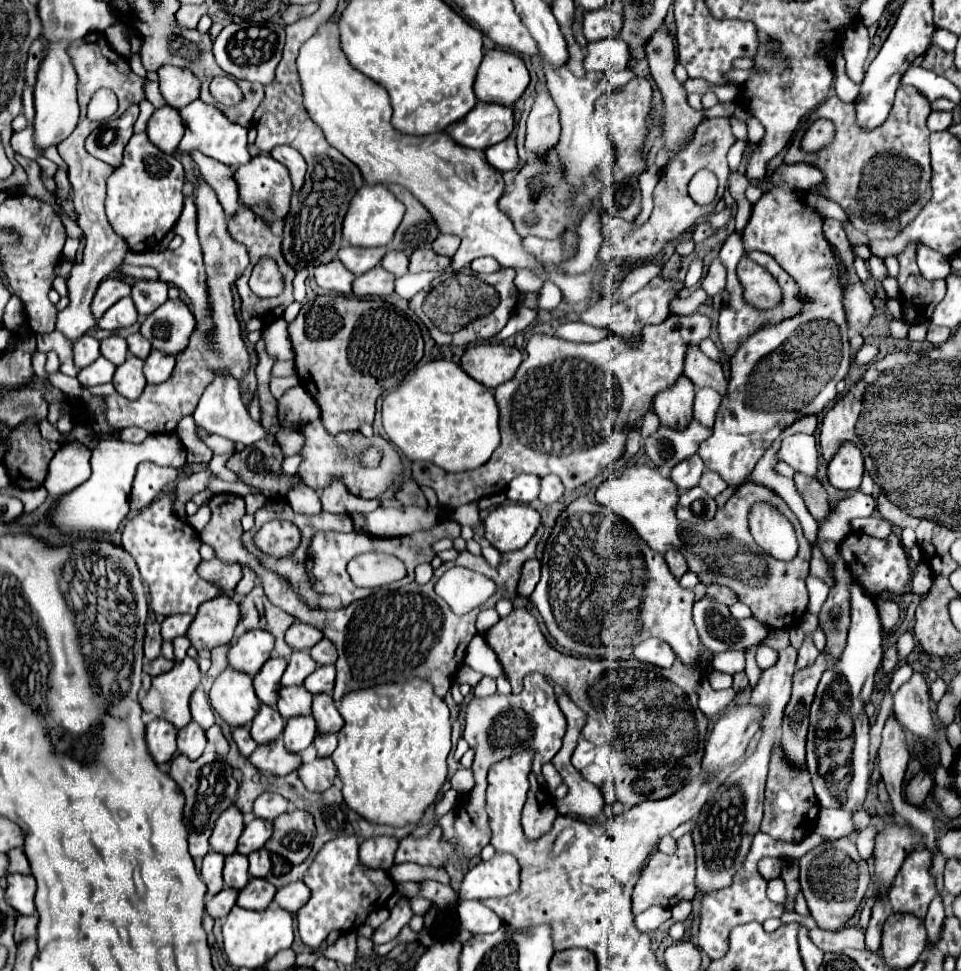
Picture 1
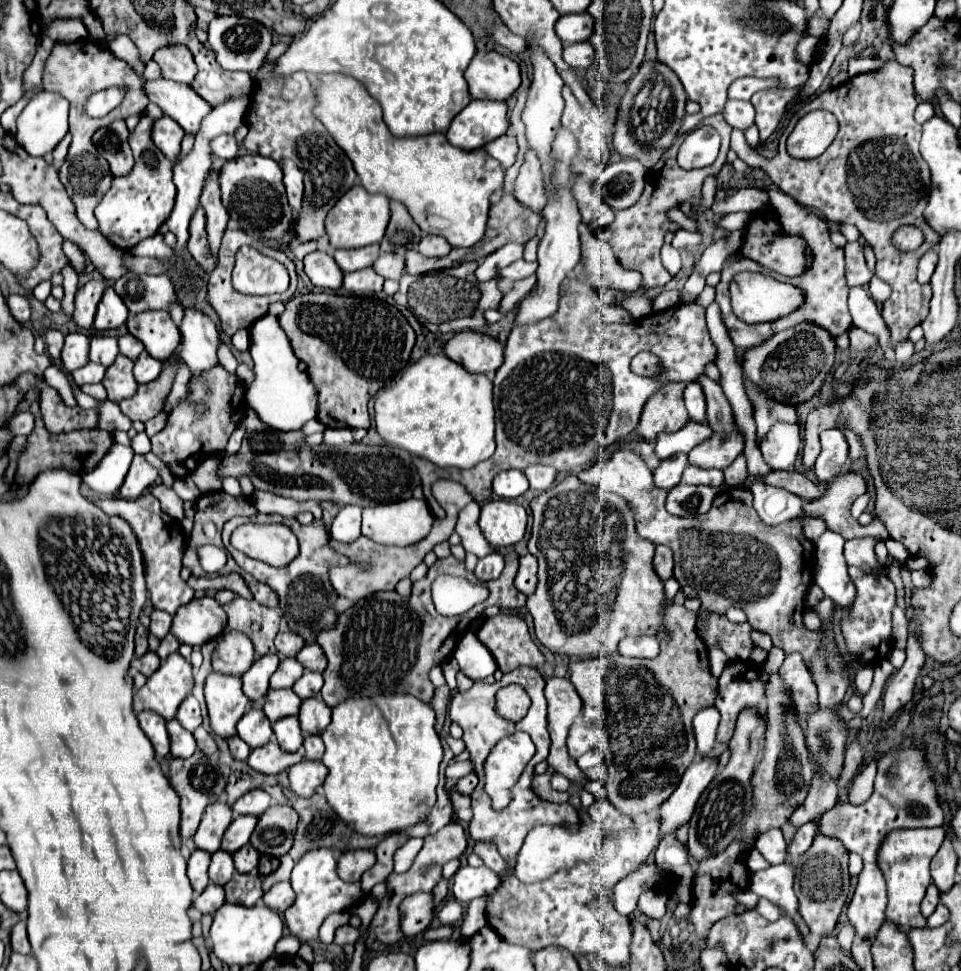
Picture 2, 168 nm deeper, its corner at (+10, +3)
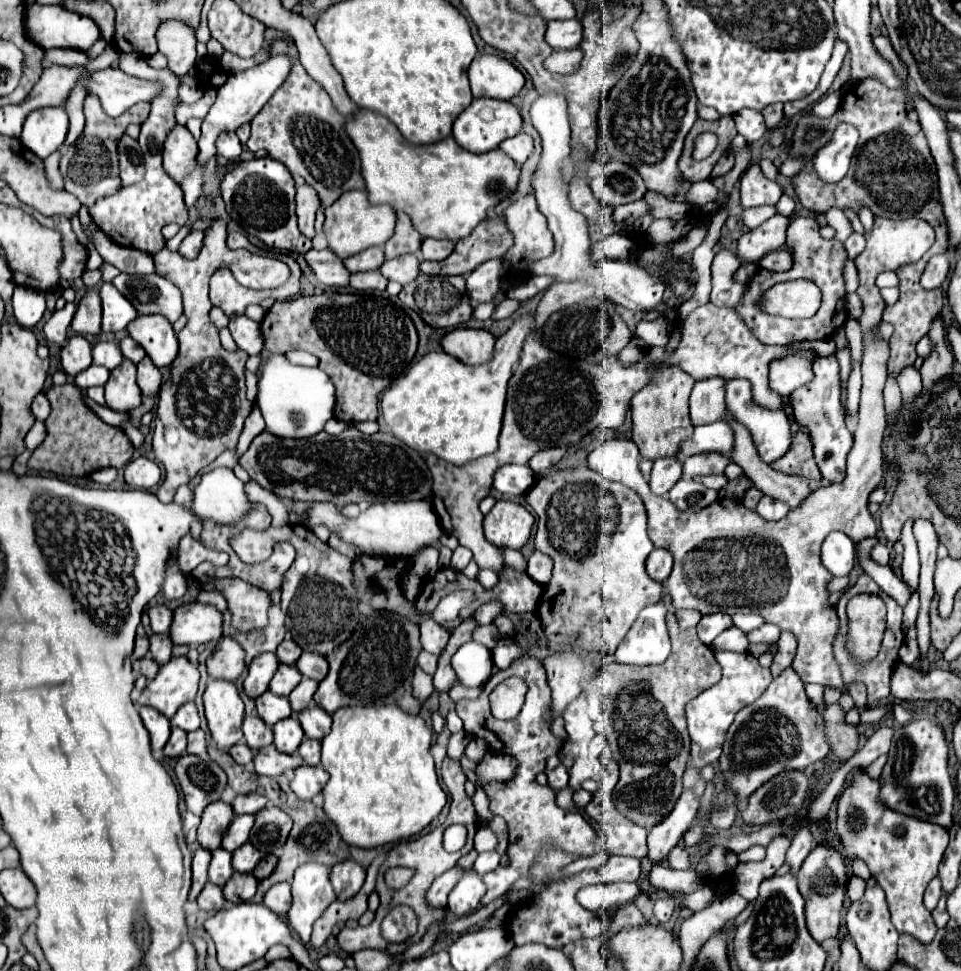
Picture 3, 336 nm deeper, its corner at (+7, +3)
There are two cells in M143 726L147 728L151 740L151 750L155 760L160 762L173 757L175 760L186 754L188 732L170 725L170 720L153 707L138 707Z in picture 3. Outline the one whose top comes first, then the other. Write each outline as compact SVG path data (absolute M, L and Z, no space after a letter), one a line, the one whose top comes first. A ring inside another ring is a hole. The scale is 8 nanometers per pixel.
M141 706L138 707L139 715L143 721L143 726L147 728L151 740L151 750L155 760L160 762L165 761L163 748L169 741L171 735L170 720L161 712L153 707Z
M172 726L169 741L167 741L167 745L163 748L165 759L168 760L169 757L173 757L172 760L179 758L181 755L186 754L187 748L188 732L184 729Z

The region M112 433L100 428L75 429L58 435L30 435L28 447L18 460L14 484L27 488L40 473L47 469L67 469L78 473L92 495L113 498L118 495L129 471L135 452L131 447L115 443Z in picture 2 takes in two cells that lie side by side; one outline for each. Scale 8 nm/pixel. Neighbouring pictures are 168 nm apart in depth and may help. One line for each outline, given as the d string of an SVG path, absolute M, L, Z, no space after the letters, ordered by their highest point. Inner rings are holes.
M100 428L75 429L75 431L58 433L58 435L30 435L28 447L18 460L14 484L27 488L40 473L47 469L67 469L67 471L83 473L94 470L97 463L106 456L107 450L114 445L112 433Z
M114 442L95 469L83 473L83 483L90 488L92 495L113 498L118 495L134 457L131 447Z

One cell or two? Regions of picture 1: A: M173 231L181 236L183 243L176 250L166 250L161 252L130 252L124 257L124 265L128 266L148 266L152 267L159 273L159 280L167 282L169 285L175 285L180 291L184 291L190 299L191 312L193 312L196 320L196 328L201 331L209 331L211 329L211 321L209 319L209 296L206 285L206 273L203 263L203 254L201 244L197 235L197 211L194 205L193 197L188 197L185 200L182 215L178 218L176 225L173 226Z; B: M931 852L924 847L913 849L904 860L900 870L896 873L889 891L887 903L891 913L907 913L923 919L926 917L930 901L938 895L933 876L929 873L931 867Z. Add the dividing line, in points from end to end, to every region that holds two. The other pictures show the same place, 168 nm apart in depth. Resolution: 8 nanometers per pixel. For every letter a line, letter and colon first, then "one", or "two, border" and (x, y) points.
A: one
B: one

